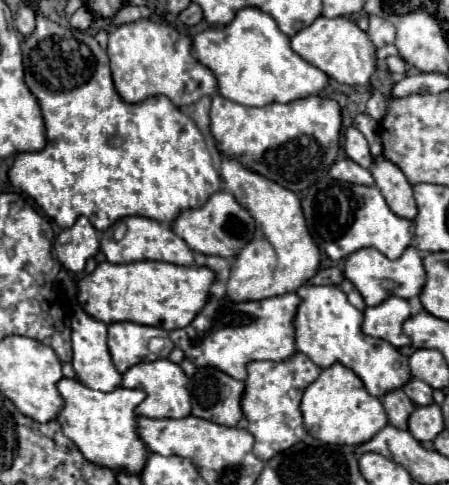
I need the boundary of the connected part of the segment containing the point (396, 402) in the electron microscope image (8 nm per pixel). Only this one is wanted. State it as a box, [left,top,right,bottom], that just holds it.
[382,389,414,429]

